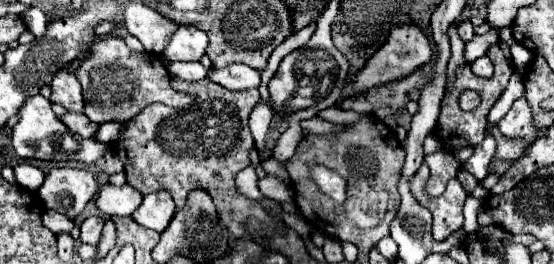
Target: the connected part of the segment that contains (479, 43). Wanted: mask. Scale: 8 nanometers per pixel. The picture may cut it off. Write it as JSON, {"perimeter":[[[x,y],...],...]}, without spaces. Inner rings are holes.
{"perimeter":[[[490,30],[490,32],[486,32],[486,34],[482,34],[482,36],[474,36],[468,44],[466,44],[466,50],[464,50],[464,56],[466,56],[466,62],[474,62],[476,58],[480,58],[480,56],[484,56],[486,52],[488,52],[488,48],[492,46],[492,44],[496,44],[496,40],[498,40],[498,30]]]}

